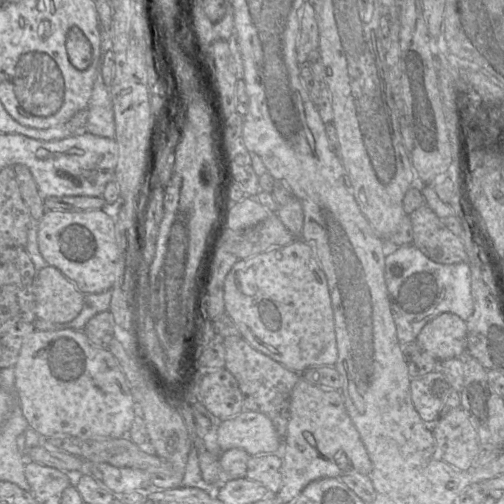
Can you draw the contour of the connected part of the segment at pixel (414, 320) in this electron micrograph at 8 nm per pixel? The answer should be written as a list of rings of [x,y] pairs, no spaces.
[[[403,245],[386,256],[384,275],[400,345],[415,341],[422,328],[442,313],[454,313],[467,322],[474,312],[468,263],[436,263],[415,245]]]

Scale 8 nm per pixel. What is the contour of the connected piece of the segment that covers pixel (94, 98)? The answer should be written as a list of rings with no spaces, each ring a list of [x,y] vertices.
[[[101,74],[94,81],[87,111],[86,131],[96,136],[115,139],[114,106]]]

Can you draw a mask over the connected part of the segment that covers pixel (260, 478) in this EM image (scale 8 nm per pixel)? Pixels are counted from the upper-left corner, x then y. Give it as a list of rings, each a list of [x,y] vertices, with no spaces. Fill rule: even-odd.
[[[280,453],[251,456],[247,462],[246,477],[261,483],[271,495],[275,495],[282,485],[282,465]]]

